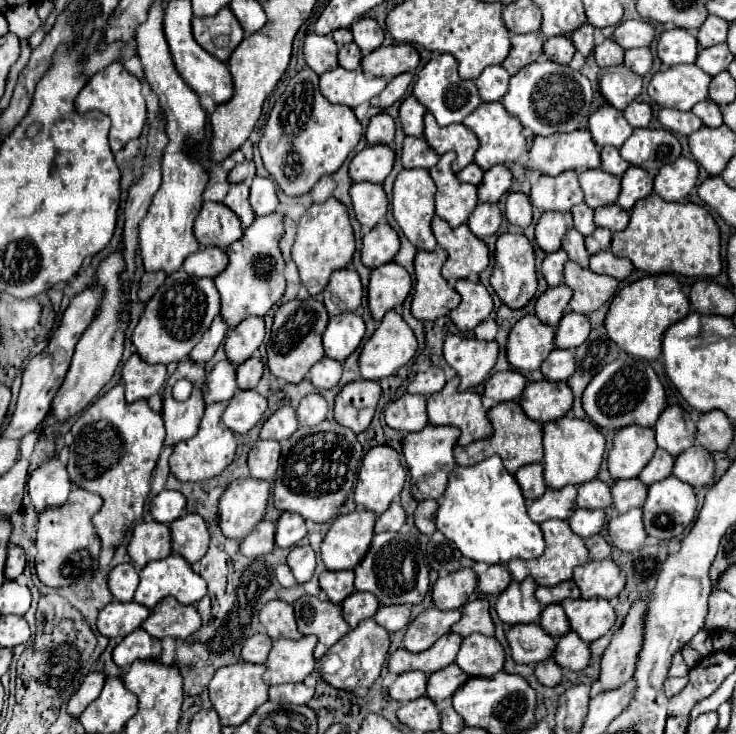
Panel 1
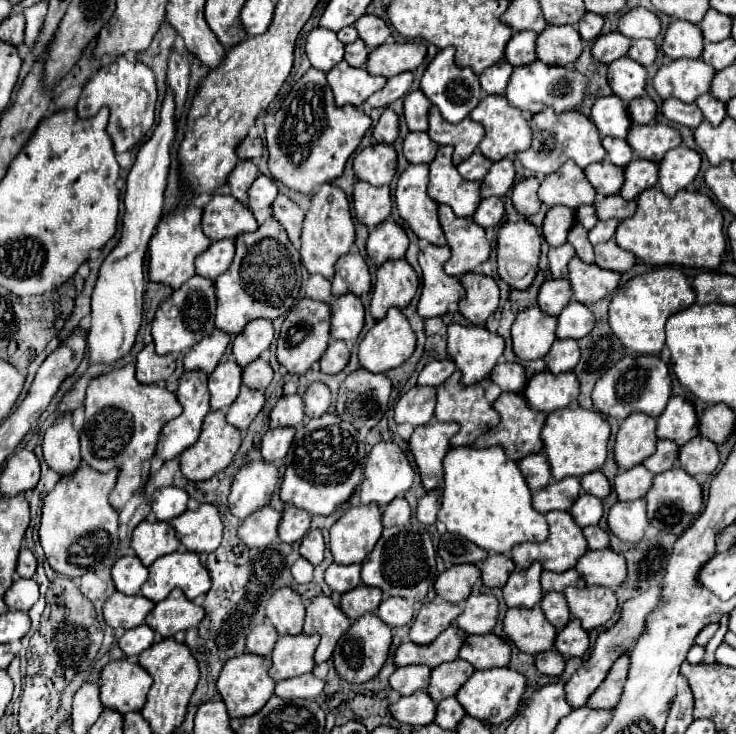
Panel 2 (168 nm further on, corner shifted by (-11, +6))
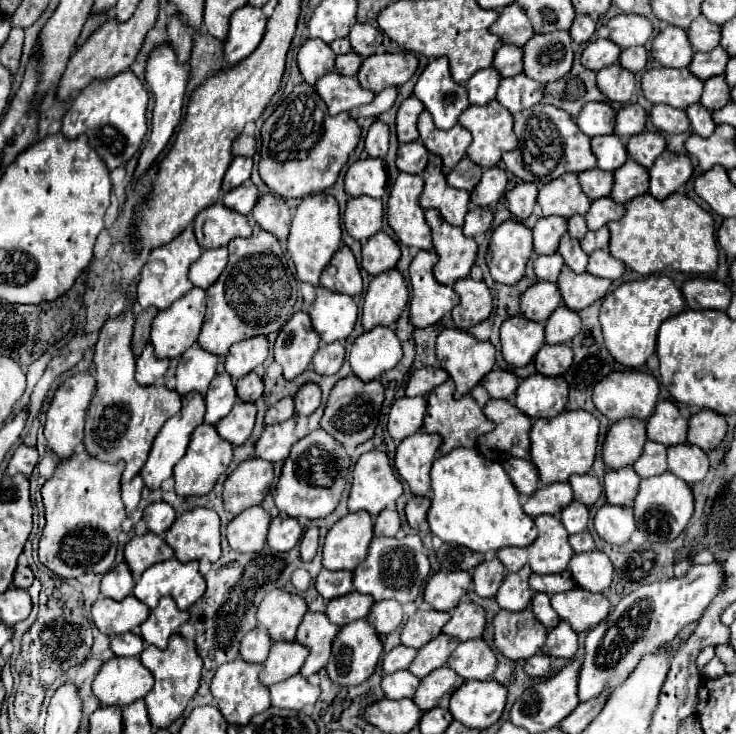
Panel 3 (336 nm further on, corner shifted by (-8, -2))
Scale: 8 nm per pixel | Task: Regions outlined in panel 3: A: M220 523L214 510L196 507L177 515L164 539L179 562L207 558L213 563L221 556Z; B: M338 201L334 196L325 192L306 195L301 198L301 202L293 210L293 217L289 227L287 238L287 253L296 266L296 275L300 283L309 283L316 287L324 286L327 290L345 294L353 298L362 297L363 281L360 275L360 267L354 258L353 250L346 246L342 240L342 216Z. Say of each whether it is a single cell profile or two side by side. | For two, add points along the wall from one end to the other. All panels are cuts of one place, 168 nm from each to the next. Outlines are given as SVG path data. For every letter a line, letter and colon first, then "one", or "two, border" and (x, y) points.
A: one
B: two, border (342, 242), (321, 270), (319, 276), (320, 284)

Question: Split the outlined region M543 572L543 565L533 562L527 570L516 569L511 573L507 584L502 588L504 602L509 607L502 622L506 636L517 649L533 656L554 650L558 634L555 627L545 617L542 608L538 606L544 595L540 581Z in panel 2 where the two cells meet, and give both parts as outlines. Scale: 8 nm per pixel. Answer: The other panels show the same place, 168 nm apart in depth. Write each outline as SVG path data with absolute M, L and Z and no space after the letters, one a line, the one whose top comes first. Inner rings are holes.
M533 562L527 570L516 569L502 588L502 596L509 608L535 608L543 599L540 577L543 565Z
M535 606L535 608L509 608L502 623L506 636L515 644L517 649L522 650L525 654L536 656L536 654L555 649L558 631L547 620L545 613L539 606Z

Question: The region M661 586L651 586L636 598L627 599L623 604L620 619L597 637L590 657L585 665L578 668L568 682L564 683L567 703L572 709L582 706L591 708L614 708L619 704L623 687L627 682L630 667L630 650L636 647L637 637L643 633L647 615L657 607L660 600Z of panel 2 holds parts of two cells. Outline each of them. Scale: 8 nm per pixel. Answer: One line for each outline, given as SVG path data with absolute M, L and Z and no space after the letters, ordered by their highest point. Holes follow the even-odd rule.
M656 585L648 587L648 590L644 590L636 598L627 599L623 604L622 611L620 612L621 616L617 623L611 629L598 635L586 664L578 668L569 681L564 683L566 700L572 709L586 706L591 694L605 681L607 673L615 660L621 657L622 654L625 654L625 652L632 650L633 647L636 647L637 637L643 633L647 615L657 607L660 600L660 593L661 586Z
M630 651L622 654L613 663L607 673L605 681L599 685L597 690L591 694L587 705L591 708L614 708L619 704L619 699L623 694L623 687L627 682L630 667Z

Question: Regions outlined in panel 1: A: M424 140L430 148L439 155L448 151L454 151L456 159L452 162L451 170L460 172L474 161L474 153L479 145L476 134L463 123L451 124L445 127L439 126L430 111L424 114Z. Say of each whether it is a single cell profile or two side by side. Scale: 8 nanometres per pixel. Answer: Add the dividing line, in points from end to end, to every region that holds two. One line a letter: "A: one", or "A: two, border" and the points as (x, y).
A: one

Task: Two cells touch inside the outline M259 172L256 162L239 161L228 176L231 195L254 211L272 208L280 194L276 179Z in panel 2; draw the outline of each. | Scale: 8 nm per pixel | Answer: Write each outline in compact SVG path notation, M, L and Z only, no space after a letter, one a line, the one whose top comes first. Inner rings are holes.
M239 161L231 171L231 175L228 176L231 195L244 206L249 207L250 188L252 182L257 179L259 172L256 162Z
M259 173L250 188L249 207L254 211L272 208L278 194L280 194L280 187L276 184L276 179Z

